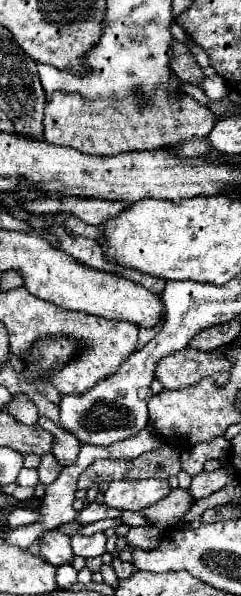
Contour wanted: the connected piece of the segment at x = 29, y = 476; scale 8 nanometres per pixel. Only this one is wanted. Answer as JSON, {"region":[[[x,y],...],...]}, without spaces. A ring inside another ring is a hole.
{"region":[[[22,468],[16,480],[18,486],[36,486],[38,484],[38,472],[30,470],[30,468]]]}

